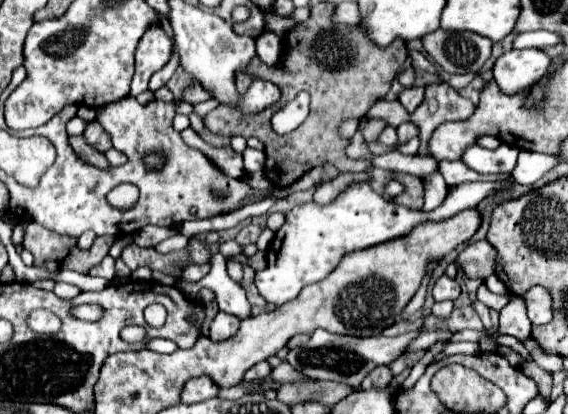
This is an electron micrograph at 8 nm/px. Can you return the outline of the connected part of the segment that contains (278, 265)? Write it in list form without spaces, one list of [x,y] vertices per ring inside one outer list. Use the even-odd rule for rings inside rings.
[[[511,175],[497,182],[461,184],[455,190],[451,190],[447,198],[443,200],[443,204],[437,206],[433,212],[419,212],[419,210],[403,208],[399,204],[385,200],[381,194],[373,192],[367,182],[357,182],[349,186],[349,190],[341,194],[341,198],[337,198],[335,202],[327,206],[319,206],[311,202],[311,204],[301,204],[293,208],[287,214],[285,224],[279,228],[279,232],[271,240],[269,250],[267,250],[267,268],[257,272],[255,284],[267,302],[281,306],[289,300],[295,300],[307,284],[321,282],[339,264],[339,260],[345,254],[375,246],[377,242],[387,242],[395,236],[403,236],[419,222],[445,220],[445,218],[455,216],[461,210],[475,208],[491,192],[514,183],[514,177]]]

